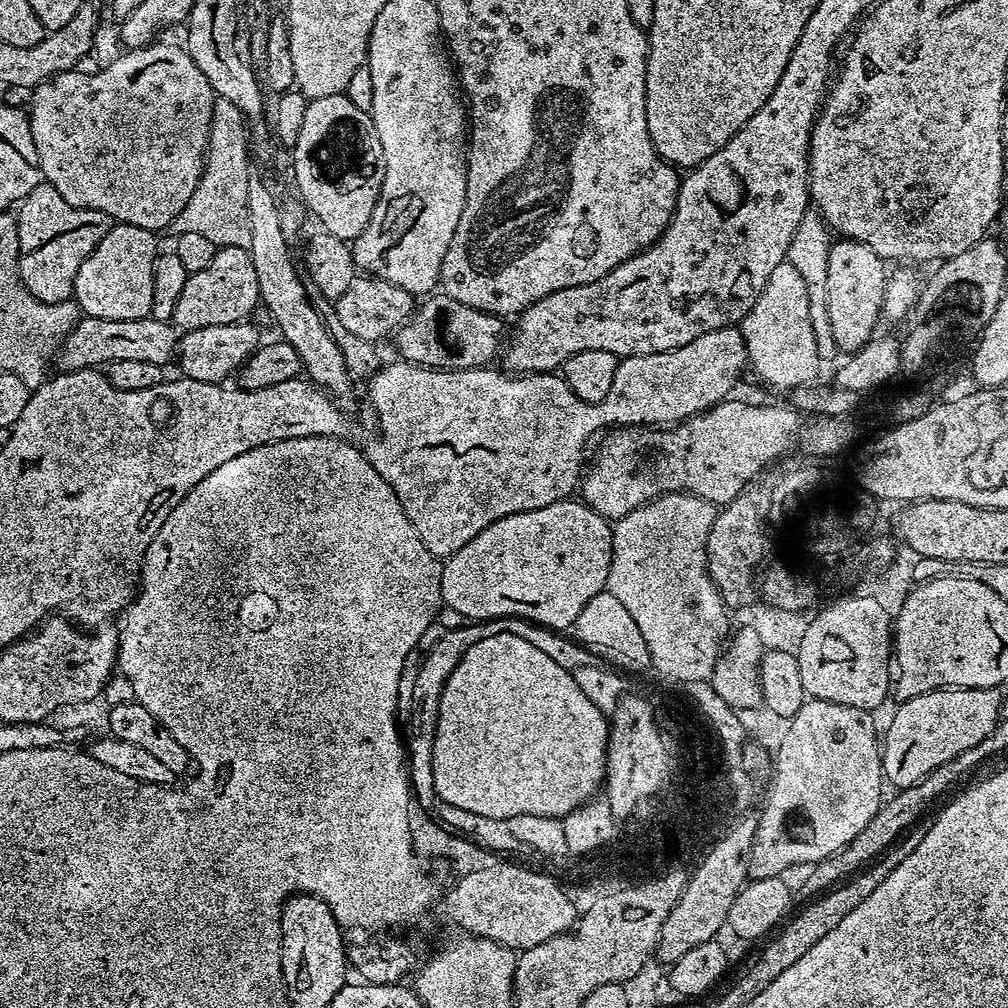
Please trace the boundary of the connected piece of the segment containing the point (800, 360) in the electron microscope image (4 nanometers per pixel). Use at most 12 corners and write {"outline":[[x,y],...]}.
{"outline":[[774,266],[738,327],[747,363],[788,394],[822,368],[807,283]]}

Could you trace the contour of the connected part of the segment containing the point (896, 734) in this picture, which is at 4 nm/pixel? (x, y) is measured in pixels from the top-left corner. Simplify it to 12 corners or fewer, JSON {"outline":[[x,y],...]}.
{"outline":[[994,688],[903,701],[879,745],[899,790],[976,746],[1000,720]]}

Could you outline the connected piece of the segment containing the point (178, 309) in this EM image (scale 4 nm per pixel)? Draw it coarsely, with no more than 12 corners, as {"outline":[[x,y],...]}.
{"outline":[[220,246],[189,275],[171,323],[247,321],[259,304],[247,247]]}

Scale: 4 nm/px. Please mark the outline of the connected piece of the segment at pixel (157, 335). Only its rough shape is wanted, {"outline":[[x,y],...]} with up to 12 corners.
{"outline":[[151,315],[84,316],[58,345],[60,372],[118,358],[164,366],[177,329]]}

